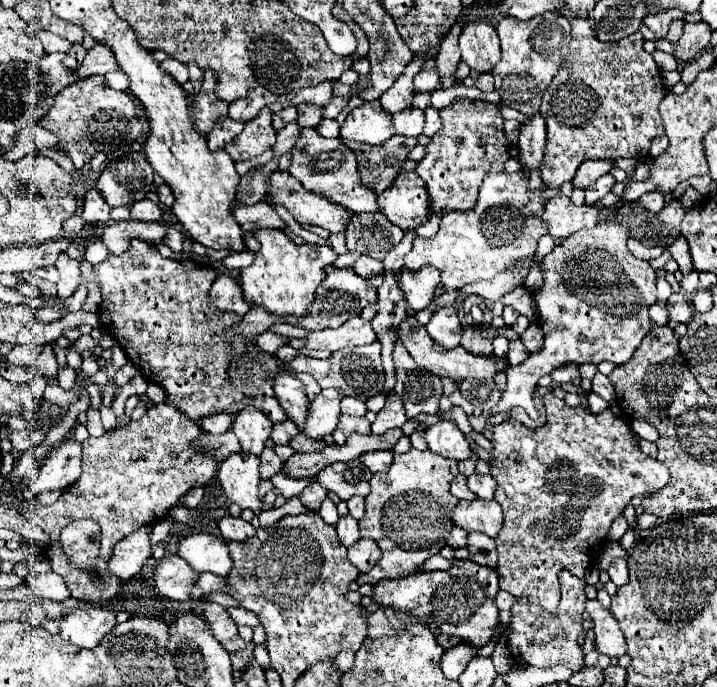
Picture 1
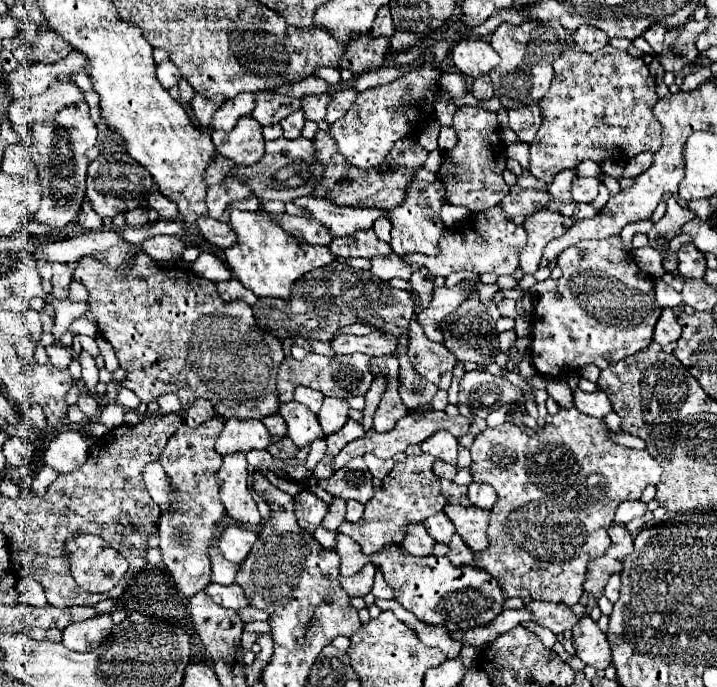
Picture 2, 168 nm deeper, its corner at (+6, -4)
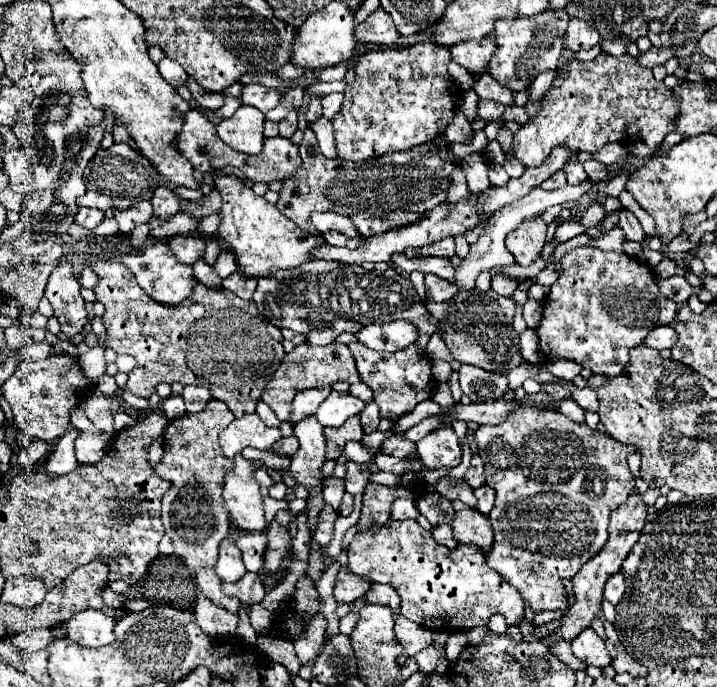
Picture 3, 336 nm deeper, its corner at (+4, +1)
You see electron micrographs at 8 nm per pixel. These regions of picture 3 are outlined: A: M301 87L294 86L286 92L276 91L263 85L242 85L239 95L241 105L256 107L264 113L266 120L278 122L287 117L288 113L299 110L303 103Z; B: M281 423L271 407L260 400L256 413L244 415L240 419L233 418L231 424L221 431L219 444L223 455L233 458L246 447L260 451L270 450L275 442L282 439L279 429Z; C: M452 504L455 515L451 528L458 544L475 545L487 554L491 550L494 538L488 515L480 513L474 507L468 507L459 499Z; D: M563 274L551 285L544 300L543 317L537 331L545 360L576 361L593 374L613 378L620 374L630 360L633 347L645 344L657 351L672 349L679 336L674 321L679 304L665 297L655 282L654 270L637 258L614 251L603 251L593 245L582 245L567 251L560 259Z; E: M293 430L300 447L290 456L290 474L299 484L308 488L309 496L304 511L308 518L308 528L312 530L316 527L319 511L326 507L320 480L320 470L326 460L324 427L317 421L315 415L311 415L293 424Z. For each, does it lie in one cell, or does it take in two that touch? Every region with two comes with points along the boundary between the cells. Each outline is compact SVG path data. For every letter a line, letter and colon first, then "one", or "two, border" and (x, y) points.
A: two, border (282, 92), (275, 105), (264, 113)
B: two, border (255, 414), (269, 426), (278, 428)
C: one
D: two, border (672, 324), (659, 323), (646, 335), (644, 343)
E: one

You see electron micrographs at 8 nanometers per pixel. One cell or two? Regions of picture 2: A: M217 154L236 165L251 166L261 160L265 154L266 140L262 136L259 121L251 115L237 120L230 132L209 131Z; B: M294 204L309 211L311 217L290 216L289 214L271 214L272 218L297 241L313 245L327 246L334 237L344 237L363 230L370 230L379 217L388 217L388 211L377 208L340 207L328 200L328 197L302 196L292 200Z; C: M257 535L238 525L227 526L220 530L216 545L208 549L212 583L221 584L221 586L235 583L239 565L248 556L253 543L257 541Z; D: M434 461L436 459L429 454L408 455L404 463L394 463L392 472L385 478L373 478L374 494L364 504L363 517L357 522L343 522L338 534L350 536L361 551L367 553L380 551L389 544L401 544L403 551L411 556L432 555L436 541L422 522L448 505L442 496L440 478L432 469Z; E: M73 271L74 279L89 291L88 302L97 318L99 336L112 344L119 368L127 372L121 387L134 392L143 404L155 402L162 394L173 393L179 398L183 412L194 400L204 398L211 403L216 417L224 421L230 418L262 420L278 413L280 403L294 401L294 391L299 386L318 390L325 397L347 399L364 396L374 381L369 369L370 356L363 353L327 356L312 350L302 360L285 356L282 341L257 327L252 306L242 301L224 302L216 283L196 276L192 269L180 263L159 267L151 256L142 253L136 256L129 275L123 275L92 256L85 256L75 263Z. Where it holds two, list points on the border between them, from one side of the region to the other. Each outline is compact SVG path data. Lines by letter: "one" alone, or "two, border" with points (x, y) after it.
A: one
B: two, border (311, 217), (318, 219), (334, 236)
C: two, border (215, 545), (227, 559), (238, 565)
D: two, border (421, 523), (411, 522), (406, 527), (401, 543)
E: two, border (285, 356), (280, 361), (275, 375), (277, 399), (280, 402)

